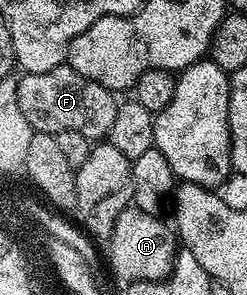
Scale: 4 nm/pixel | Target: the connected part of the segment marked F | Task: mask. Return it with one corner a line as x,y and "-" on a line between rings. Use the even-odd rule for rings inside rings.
67,64
50,72
24,74
16,83
16,91
22,116
26,116
33,131
41,134
82,132
89,140
104,140
114,124
117,95
94,80
86,80
86,76
74,72

